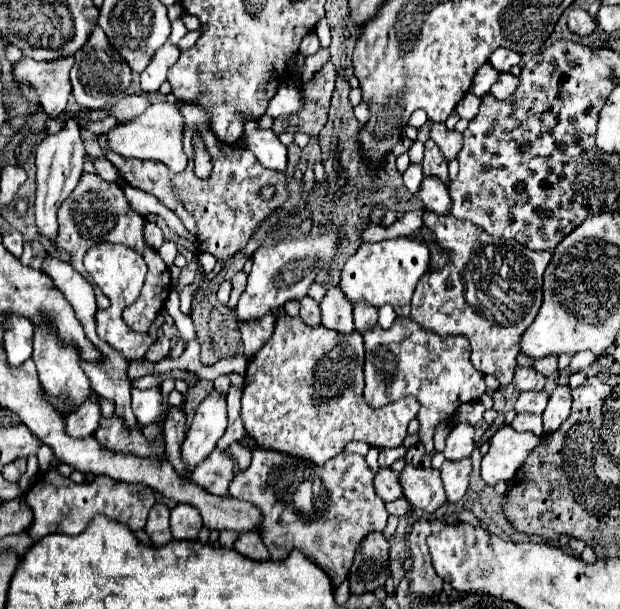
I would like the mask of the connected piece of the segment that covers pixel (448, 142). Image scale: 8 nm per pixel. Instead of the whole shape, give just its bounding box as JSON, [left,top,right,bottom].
[431,124,463,160]

